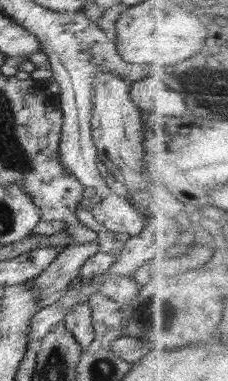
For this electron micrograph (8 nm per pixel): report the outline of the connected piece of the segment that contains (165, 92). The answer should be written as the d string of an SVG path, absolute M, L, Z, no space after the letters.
M140 79L139 82L131 84L129 95L144 115L166 114L179 117L186 115L188 110L186 98L174 88L170 88L164 79Z

